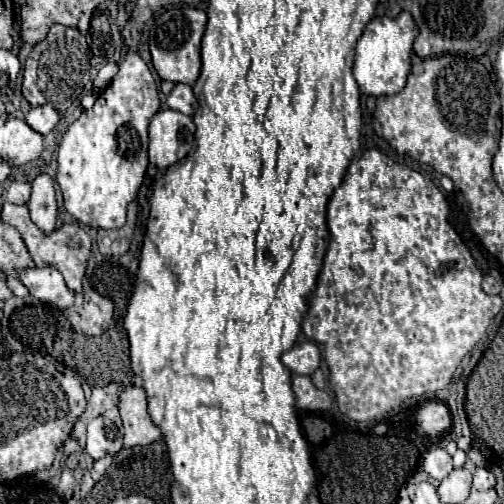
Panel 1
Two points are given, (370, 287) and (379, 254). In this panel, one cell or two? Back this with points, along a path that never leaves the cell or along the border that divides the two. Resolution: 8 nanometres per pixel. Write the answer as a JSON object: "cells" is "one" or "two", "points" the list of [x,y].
{"cells":"one","points":[[377,272]]}

